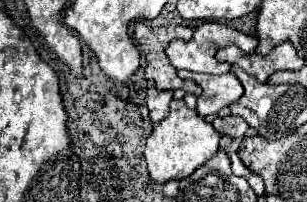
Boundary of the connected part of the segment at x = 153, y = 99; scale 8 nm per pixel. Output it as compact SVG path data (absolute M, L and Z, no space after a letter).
M150 82L148 84L148 96L146 96L146 106L150 110L150 120L160 122L162 118L168 116L168 106L172 100L172 92L166 90L156 90L156 86Z

